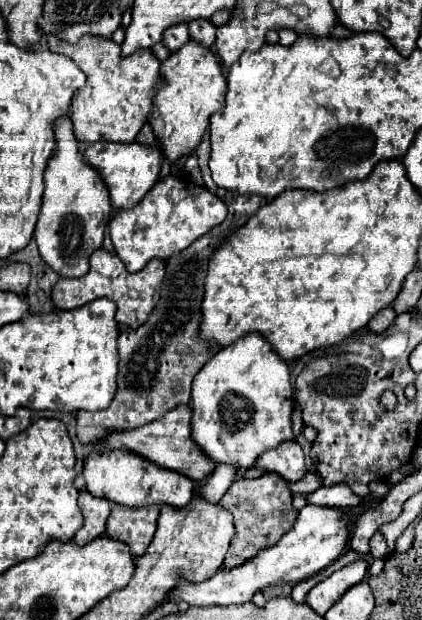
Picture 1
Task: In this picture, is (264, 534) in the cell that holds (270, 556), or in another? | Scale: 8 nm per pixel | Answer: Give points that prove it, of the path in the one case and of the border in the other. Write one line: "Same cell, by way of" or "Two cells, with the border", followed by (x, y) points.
Two cells, with the border (233, 568), (254, 557), (265, 547), (278, 543), (279, 539), (286, 535), (287, 531), (291, 530), (295, 519), (298, 517), (298, 513)

